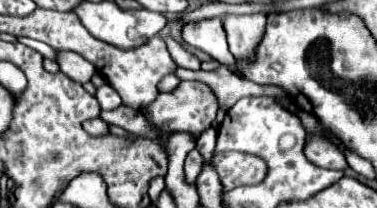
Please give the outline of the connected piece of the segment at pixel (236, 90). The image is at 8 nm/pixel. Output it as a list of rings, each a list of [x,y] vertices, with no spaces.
[[[221,66],[205,72],[205,70],[183,70],[179,68],[175,72],[181,80],[201,80],[205,84],[209,84],[213,88],[213,92],[219,98],[219,104],[225,104],[225,110],[231,108],[231,104],[235,104],[239,98],[243,96],[281,96],[285,100],[289,100],[289,94],[283,92],[277,86],[259,86],[253,82],[245,82],[239,80],[237,74],[231,74],[231,70],[227,70],[227,66]]]

